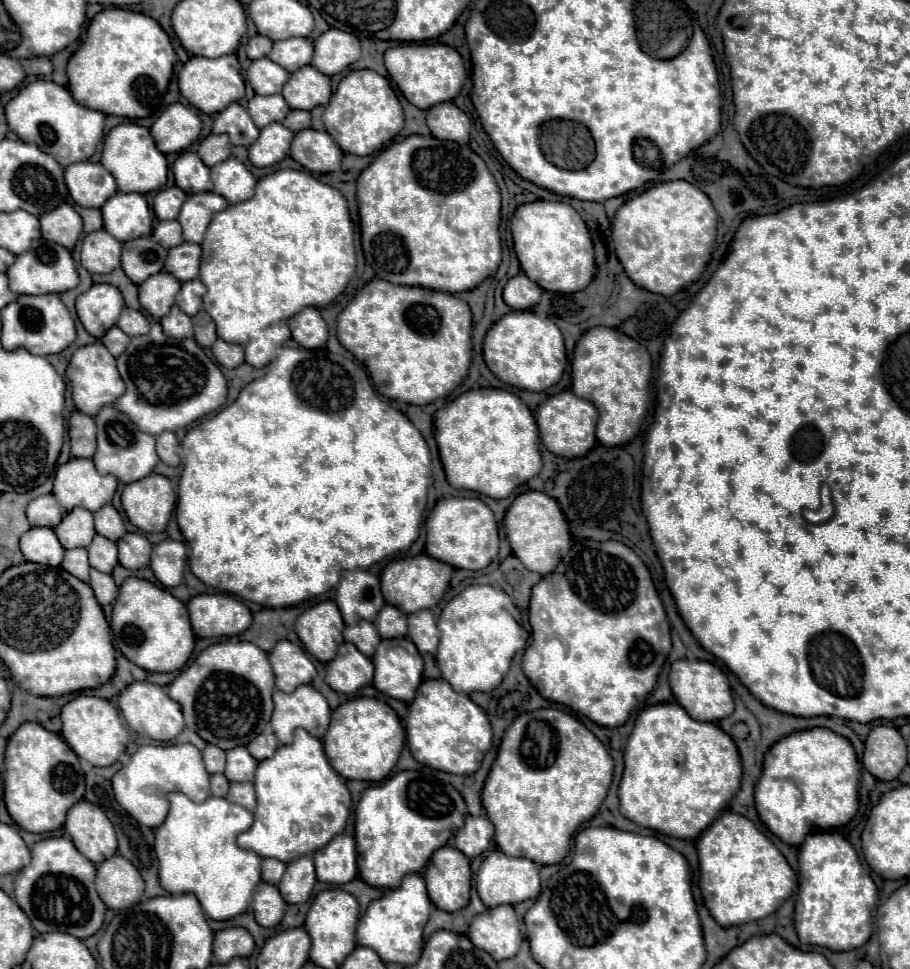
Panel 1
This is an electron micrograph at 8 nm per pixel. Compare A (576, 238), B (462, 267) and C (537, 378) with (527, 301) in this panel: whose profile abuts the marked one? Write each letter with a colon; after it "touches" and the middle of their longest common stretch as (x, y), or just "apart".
A: touches (532, 280)
B: apart
C: touches (521, 309)

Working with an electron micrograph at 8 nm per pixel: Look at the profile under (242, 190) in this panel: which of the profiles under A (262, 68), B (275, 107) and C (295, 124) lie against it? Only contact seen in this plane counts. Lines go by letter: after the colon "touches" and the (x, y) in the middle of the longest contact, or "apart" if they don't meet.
A: apart
B: apart
C: apart

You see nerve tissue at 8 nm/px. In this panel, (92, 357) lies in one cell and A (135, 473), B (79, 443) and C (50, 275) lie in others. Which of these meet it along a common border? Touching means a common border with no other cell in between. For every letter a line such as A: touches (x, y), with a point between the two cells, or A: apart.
A: touches (102, 407)
B: touches (84, 413)
C: apart

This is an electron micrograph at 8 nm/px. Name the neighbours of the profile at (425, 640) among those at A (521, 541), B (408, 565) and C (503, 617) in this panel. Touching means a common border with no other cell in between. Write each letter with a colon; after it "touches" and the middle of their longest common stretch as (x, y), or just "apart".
A: apart
B: touches (422, 609)
C: touches (439, 635)

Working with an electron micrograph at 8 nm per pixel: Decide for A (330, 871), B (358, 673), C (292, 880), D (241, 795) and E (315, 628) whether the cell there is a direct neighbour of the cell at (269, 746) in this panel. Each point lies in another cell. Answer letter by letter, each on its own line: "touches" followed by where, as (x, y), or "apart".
A: apart
B: apart
C: apart
D: apart
E: apart

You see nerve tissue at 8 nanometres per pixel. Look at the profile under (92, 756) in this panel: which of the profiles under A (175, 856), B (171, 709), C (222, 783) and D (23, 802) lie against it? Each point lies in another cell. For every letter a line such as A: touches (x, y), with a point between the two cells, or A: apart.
A: apart
B: touches (123, 718)
C: apart
D: touches (71, 748)

